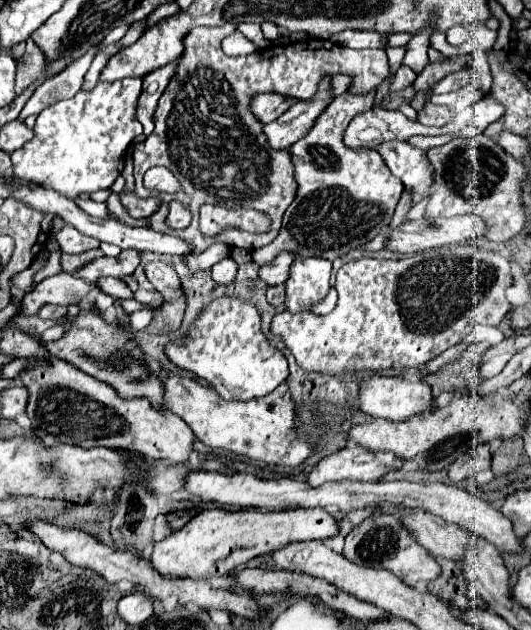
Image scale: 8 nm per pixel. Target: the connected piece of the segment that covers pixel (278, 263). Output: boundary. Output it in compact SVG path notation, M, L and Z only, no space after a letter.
M283 251L279 253L271 263L263 265L259 271L259 277L267 283L267 285L281 285L289 279L289 267L295 261L295 253L293 251Z

